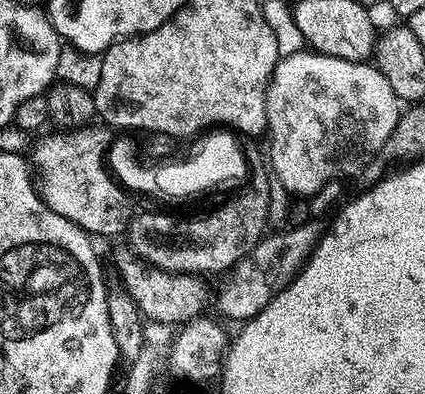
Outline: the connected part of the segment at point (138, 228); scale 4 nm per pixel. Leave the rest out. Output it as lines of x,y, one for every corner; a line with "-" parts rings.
248,146
246,155
250,181
241,185
236,195
208,216
194,220
174,220
158,214
135,215
126,230
129,251
147,265
169,273
207,276
228,271
255,248
267,229
270,176
264,154
256,146

